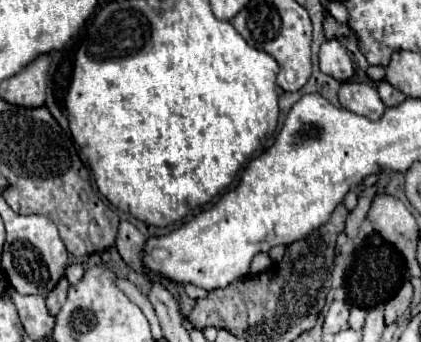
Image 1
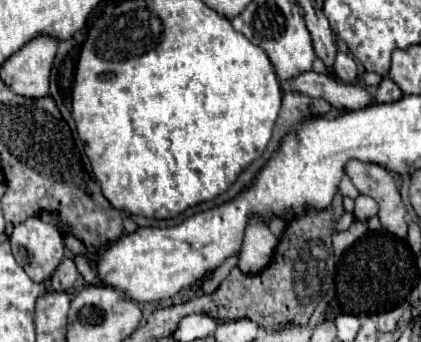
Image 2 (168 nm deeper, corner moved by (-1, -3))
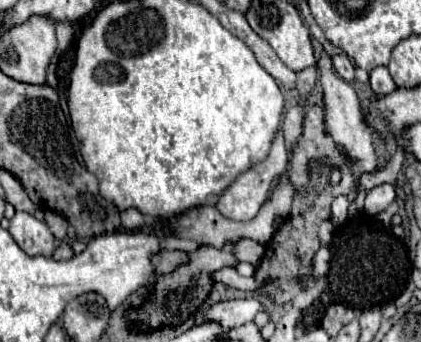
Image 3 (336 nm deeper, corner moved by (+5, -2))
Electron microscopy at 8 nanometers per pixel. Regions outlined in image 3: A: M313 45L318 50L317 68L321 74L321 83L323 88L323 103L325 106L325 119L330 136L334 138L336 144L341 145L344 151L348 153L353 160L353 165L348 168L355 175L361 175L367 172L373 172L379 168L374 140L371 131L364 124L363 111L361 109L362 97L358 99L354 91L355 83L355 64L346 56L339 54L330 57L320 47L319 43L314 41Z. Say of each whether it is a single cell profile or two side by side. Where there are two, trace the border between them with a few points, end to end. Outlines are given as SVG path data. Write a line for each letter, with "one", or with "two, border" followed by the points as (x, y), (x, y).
A: two, border (331, 57), (332, 69), (346, 81), (353, 83)

